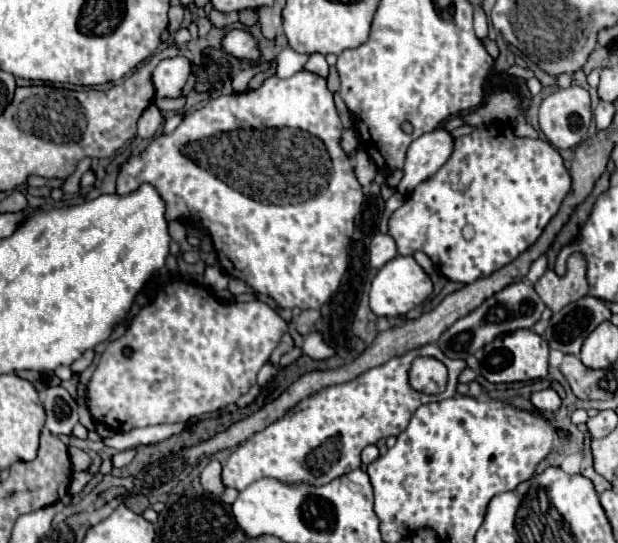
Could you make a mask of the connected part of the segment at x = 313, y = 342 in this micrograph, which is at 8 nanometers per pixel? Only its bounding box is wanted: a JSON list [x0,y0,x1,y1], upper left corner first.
[303,330,335,360]

